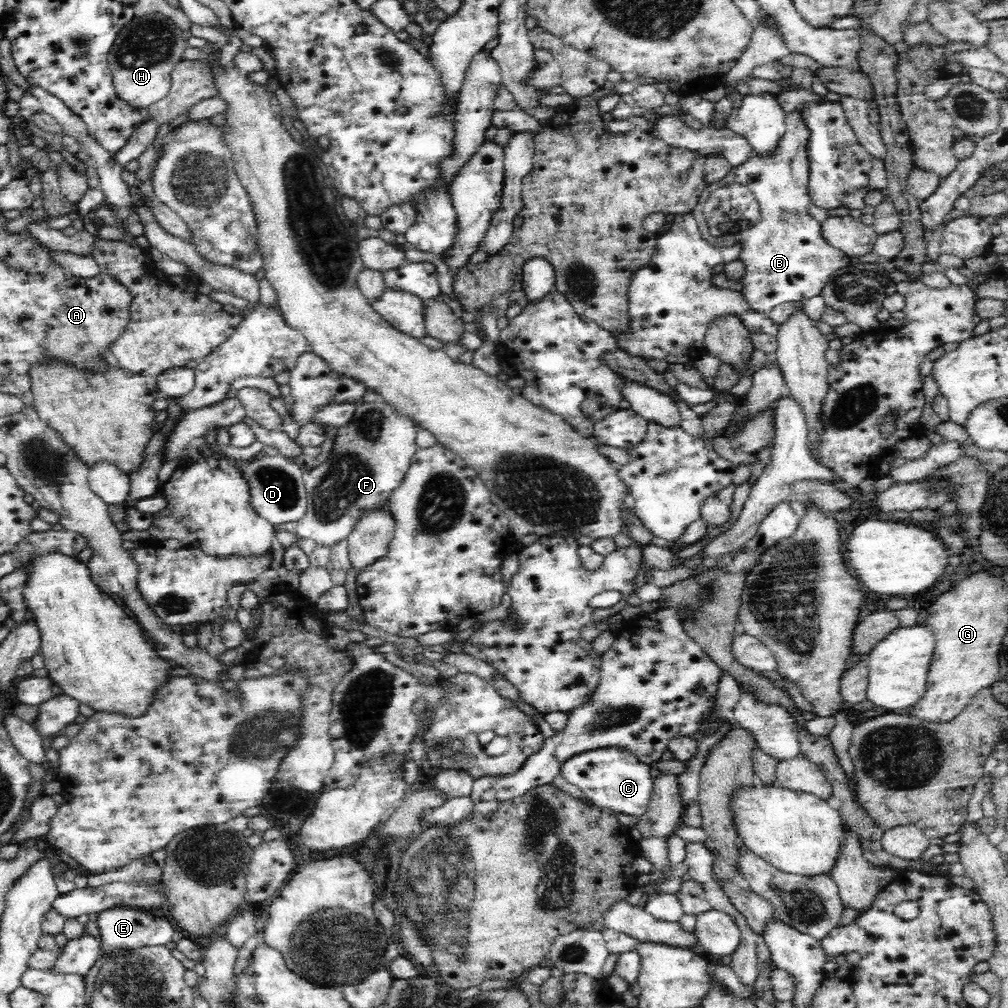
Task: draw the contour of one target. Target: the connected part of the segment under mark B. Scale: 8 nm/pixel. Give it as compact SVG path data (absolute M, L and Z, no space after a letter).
M796 108L796 110L787 114L785 120L786 130L784 136L780 138L778 150L774 150L772 154L758 155L744 164L732 167L724 178L717 180L715 183L707 184L706 188L700 193L698 204L693 208L701 235L708 240L711 230L705 219L703 208L711 192L721 186L738 183L748 187L758 199L758 203L760 203L760 222L752 226L752 232L750 232L748 240L741 243L742 250L740 250L739 259L746 265L743 278L740 279L743 285L740 293L742 293L742 298L746 300L748 306L759 313L769 313L776 305L782 303L804 302L809 298L821 295L822 290L829 282L830 275L839 268L850 265L851 260L851 257L846 253L834 248L834 246L828 244L826 239L822 238L821 222L808 213L808 206L812 204L810 195L807 192L807 179L810 176L807 142L810 139L810 134L806 128L806 123L802 120L802 114L798 113L798 110L800 108Z

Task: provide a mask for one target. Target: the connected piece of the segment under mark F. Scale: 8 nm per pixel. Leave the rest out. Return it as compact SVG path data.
M362 402L355 405L354 418L346 424L346 426L338 426L335 437L333 438L333 447L331 448L331 454L327 458L327 461L310 469L309 471L302 474L304 478L306 493L307 493L307 512L302 519L295 522L290 522L283 524L282 527L274 525L275 530L284 530L286 533L294 534L298 538L312 538L317 544L321 546L328 546L329 548L334 548L334 544L338 544L340 540L347 540L347 536L354 530L356 522L362 518L362 514L366 514L371 510L382 510L382 508L387 507L387 502L391 498L391 495L396 489L400 487L400 484L405 480L405 474L414 458L414 452L418 450L418 445L416 445L416 425L414 421L410 420L408 417L398 416L398 413L394 412L394 409L390 408L390 405L383 402Z

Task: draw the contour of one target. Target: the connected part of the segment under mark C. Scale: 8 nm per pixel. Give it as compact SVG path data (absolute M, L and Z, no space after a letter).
M604 748L588 749L585 753L576 754L562 766L560 774L601 809L609 808L613 812L639 817L648 808L654 786L650 769L651 766L638 762L634 753L626 752L626 749Z

